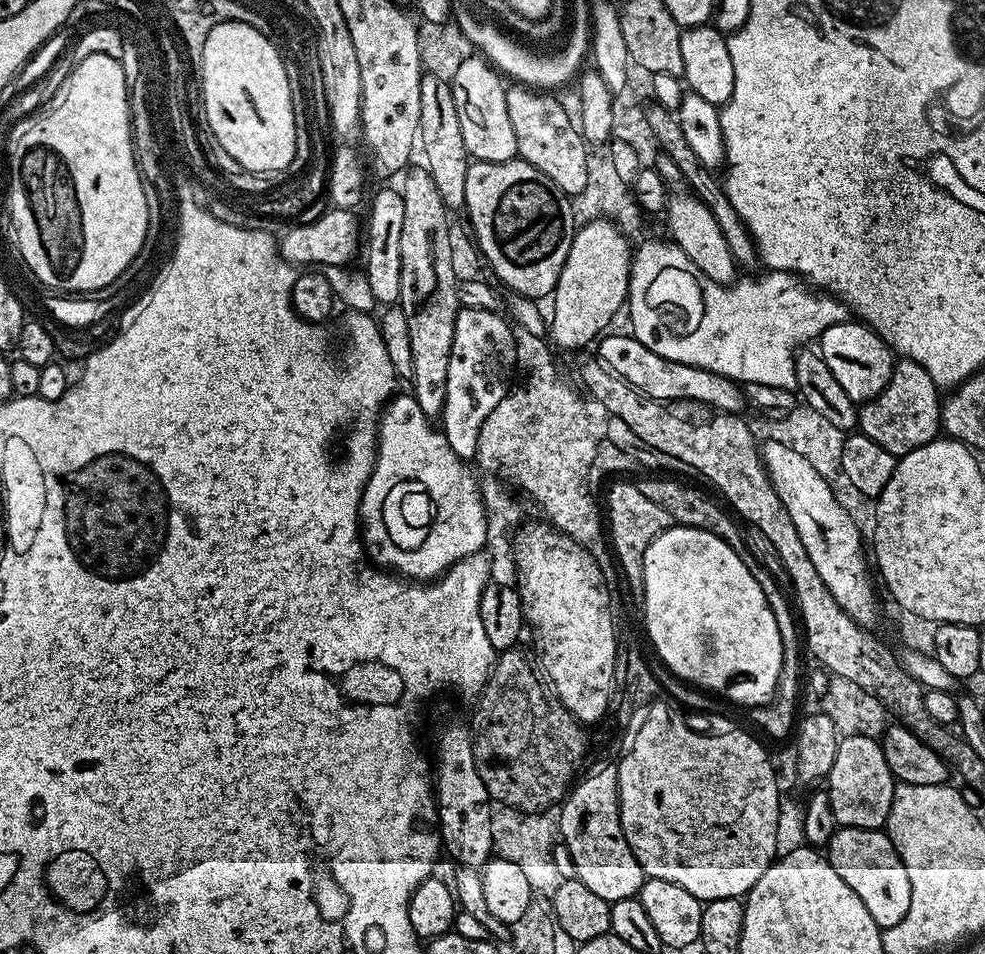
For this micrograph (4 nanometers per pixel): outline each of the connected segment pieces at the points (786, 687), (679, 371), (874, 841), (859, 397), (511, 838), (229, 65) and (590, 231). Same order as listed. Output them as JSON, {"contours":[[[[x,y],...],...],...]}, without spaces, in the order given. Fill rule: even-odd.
{"contours":[[[[641,479],[639,485],[642,494],[646,494],[646,498],[650,498],[650,502],[654,502],[657,506],[662,506],[662,510],[667,510],[672,521],[679,525],[679,527],[701,528],[702,530],[706,530],[710,534],[714,534],[718,538],[725,540],[725,542],[739,554],[742,558],[742,562],[746,562],[746,566],[750,570],[750,574],[754,574],[758,586],[762,586],[762,594],[766,594],[766,602],[774,614],[774,622],[778,622],[778,634],[782,638],[782,670],[780,671],[779,682],[777,684],[777,698],[774,702],[776,708],[772,708],[773,706],[768,704],[760,705],[759,708],[755,709],[754,716],[756,716],[756,722],[759,728],[764,730],[770,737],[784,738],[788,734],[790,736],[796,726],[797,716],[794,708],[796,706],[798,688],[799,686],[800,688],[802,686],[802,674],[800,678],[802,632],[798,627],[797,613],[794,611],[793,605],[790,603],[786,592],[786,597],[784,597],[784,592],[778,585],[776,585],[775,578],[772,577],[758,561],[756,561],[755,554],[744,545],[744,536],[740,533],[741,525],[737,523],[737,521],[733,519],[723,507],[720,509],[702,489],[691,488],[688,484],[679,484],[676,480]]],[[[607,336],[599,341],[600,363],[605,364],[611,372],[623,378],[631,388],[635,388],[643,396],[665,402],[693,400],[696,404],[704,404],[707,408],[714,408],[718,412],[740,414],[745,411],[744,394],[741,385],[736,381],[727,380],[722,374],[714,374],[705,368],[686,366],[686,362],[674,362],[670,358],[662,358],[651,343],[643,344],[632,336]]],[[[837,827],[828,843],[826,855],[834,870],[838,870],[838,878],[842,878],[842,882],[846,882],[846,886],[850,886],[850,890],[854,890],[858,898],[862,898],[862,906],[870,910],[870,918],[874,918],[880,929],[898,926],[898,922],[906,918],[906,910],[910,910],[910,877],[906,875],[906,866],[902,858],[898,858],[887,831],[874,828]]],[[[863,322],[830,326],[819,338],[818,351],[831,373],[834,374],[835,381],[855,402],[872,400],[878,394],[882,394],[882,390],[892,377],[894,363],[892,349],[885,344],[878,333],[873,332]]],[[[496,804],[490,814],[490,834],[495,855],[506,858],[506,862],[517,864],[526,873],[533,893],[540,895],[541,892],[544,898],[551,898],[561,882],[552,853],[552,848],[558,842],[558,824],[550,817],[543,812],[519,812],[504,804]]],[[[227,20],[220,25],[214,26],[206,35],[206,42],[202,50],[202,64],[200,72],[200,89],[199,95],[204,95],[204,120],[208,123],[208,128],[212,131],[214,139],[220,143],[220,148],[245,172],[271,172],[273,174],[284,174],[289,171],[288,167],[293,167],[296,158],[296,138],[295,138],[295,110],[291,102],[290,82],[287,80],[286,66],[284,60],[280,56],[277,45],[273,43],[255,23],[245,22],[242,20]]],[[[596,219],[577,229],[552,295],[554,304],[548,322],[548,336],[554,346],[574,350],[593,339],[594,342],[625,304],[632,257],[632,246],[628,242],[629,239],[611,219]]]]}

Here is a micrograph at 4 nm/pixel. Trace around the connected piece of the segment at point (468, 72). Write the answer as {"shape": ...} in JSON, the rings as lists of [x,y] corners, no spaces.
{"shape":[[[473,54],[458,67],[458,72],[454,74],[450,83],[454,94],[454,106],[458,106],[458,123],[462,125],[462,139],[466,142],[469,157],[482,162],[506,162],[517,159],[514,126],[510,126],[510,113],[506,110],[506,84],[501,73],[483,56]]]}

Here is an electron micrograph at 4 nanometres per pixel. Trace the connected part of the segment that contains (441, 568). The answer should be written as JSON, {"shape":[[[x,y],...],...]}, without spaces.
{"shape":[[[397,394],[384,405],[378,421],[376,465],[360,499],[360,527],[369,561],[416,582],[435,580],[464,556],[477,555],[489,543],[481,481],[476,481],[469,465],[450,448],[444,433],[432,429],[432,424],[411,394]]]}

